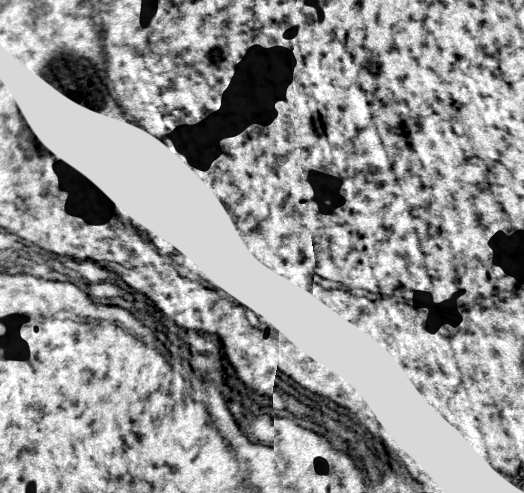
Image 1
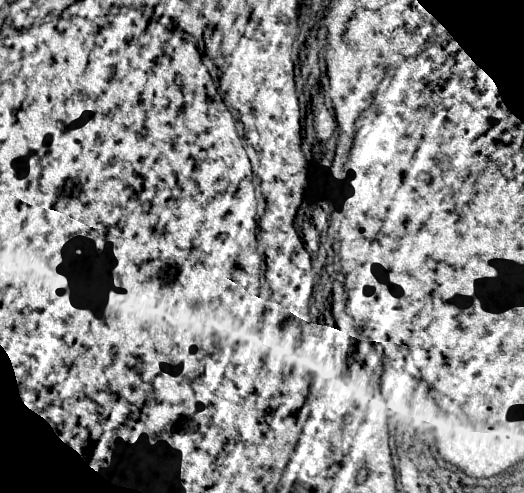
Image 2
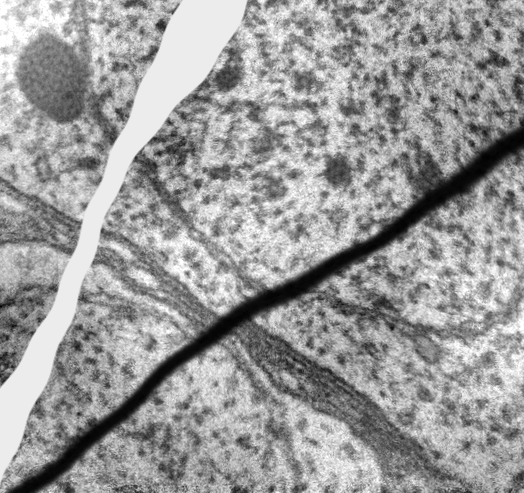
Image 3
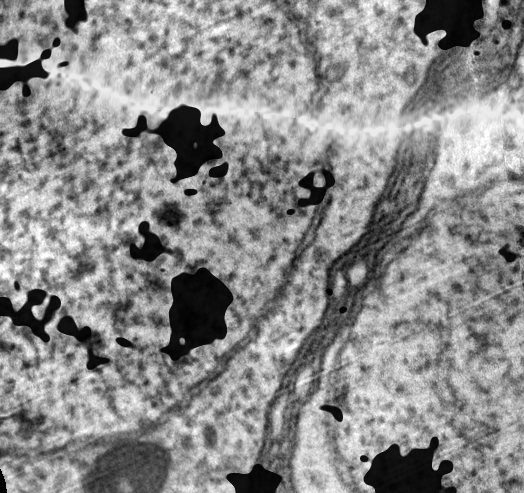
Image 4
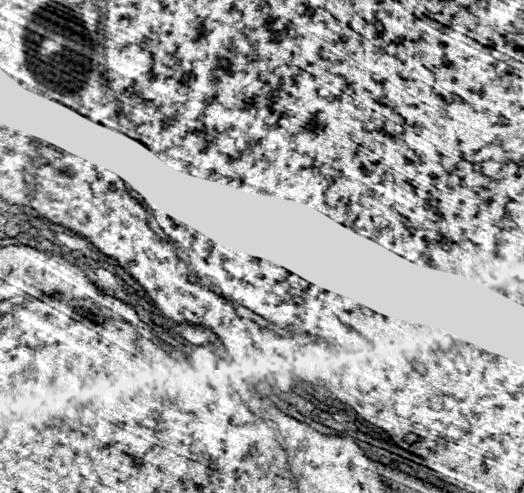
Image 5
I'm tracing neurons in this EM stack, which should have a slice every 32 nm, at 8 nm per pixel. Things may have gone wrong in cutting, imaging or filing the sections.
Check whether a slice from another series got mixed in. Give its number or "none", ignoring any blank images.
none

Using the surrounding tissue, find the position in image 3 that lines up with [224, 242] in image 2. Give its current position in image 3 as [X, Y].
[285, 262]

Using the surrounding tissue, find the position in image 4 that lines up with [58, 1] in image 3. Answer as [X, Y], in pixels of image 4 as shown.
[55, 477]

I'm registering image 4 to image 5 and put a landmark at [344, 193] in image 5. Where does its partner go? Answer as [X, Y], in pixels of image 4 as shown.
[235, 176]

